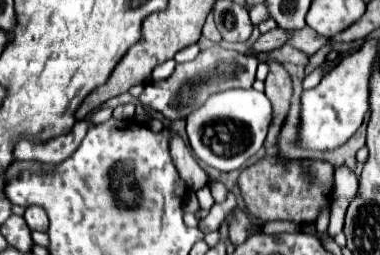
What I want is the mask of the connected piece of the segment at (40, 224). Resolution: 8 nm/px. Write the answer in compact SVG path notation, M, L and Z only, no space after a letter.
M29 205L25 207L25 221L31 229L35 231L47 231L49 227L49 219L47 219L47 213L39 207L39 205Z

